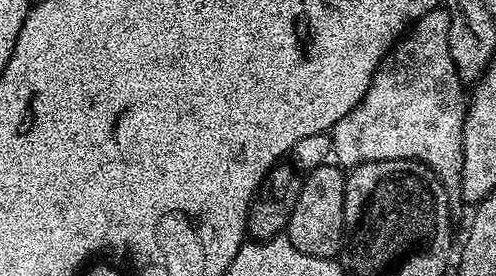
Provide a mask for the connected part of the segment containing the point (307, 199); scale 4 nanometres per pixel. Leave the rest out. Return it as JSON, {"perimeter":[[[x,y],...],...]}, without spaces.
{"perimeter":[[[324,165],[306,172],[303,187],[299,190],[296,207],[289,217],[285,237],[301,253],[309,253],[309,257],[335,259],[345,246],[343,230],[343,202],[345,201],[344,172],[335,165]]]}

